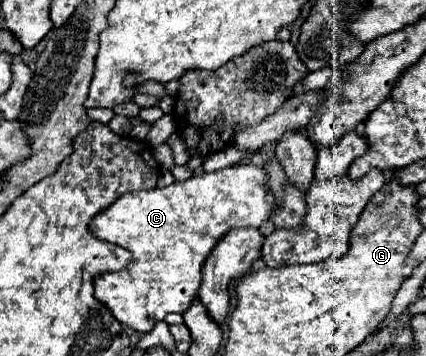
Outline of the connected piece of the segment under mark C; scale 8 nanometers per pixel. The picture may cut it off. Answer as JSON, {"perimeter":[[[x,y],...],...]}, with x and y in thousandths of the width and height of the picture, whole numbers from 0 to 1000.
{"perimeter":[[[556,461],[509,483],[481,483],[477,494],[448,494],[444,506],[406,511],[387,528],[289,545],[214,618],[209,646],[218,652],[218,663],[303,702],[312,713],[312,730],[279,764],[223,775],[223,837],[242,848],[242,860],[251,860],[270,899],[279,899],[289,916],[345,938],[392,882],[430,882],[448,860],[472,798],[472,747],[523,657],[533,657],[542,640],[608,640],[617,624],[631,618],[641,590],[646,556],[627,522],[627,483],[594,461]]]}

